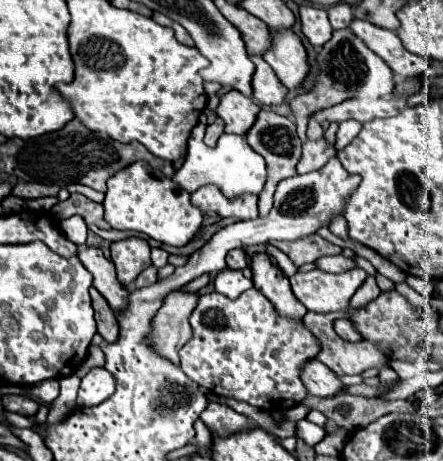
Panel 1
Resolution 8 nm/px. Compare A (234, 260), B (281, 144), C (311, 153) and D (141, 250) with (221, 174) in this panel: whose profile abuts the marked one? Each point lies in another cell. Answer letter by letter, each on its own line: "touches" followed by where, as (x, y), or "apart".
A: apart
B: touches (262, 158)
C: apart
D: apart

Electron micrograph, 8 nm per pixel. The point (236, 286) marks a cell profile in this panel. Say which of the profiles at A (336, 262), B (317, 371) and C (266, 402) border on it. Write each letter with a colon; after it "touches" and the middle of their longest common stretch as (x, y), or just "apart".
A: apart
B: apart
C: touches (232, 298)

